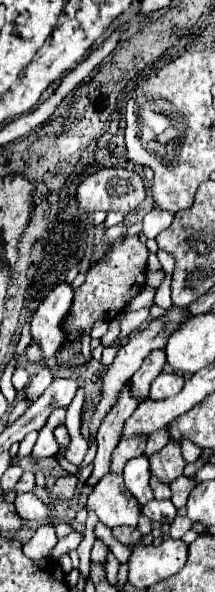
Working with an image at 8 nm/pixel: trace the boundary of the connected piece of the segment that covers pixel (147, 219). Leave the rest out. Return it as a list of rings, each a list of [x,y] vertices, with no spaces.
[[[154,208],[152,212],[148,212],[142,218],[142,232],[146,238],[156,238],[160,232],[164,232],[170,224],[172,224],[174,214],[172,212],[164,212],[160,208]]]

